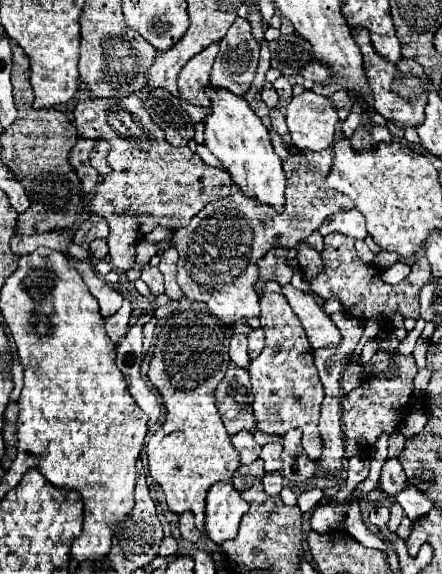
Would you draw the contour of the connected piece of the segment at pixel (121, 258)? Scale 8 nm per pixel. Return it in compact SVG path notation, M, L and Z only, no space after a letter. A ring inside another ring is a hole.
M129 94L125 98L85 98L79 100L73 112L75 128L81 138L107 140L111 144L107 162L113 168L109 176L105 176L95 190L95 196L91 200L89 212L95 216L101 216L109 224L109 256L115 268L119 270L131 270L135 264L135 246L139 244L133 240L133 234L145 236L155 226L167 226L167 228L183 228L189 226L191 218L203 210L209 202L227 198L231 194L231 178L225 174L225 170L209 168L197 158L195 152L191 152L187 146L173 148L165 142L165 134L161 134L159 126L149 118L143 100L139 100L135 94Z

